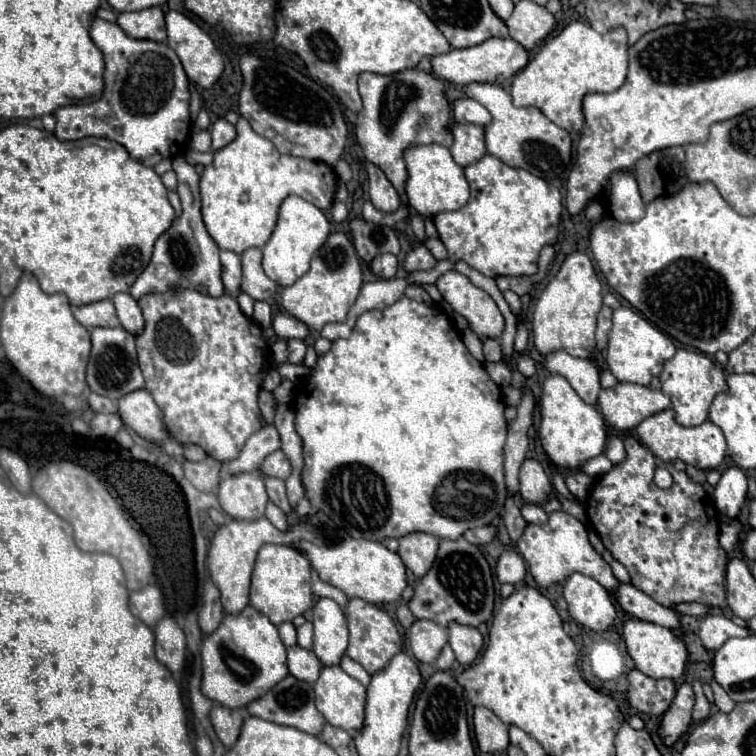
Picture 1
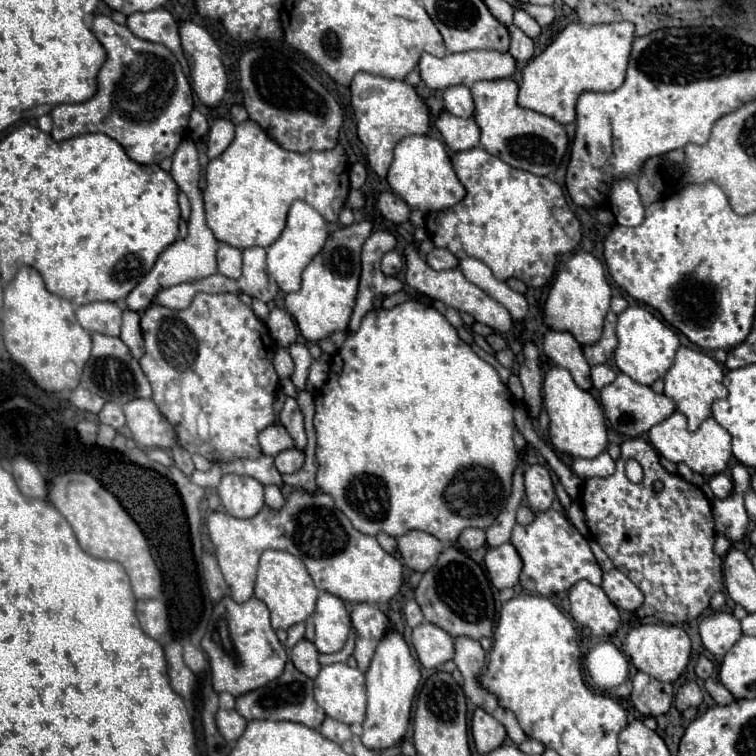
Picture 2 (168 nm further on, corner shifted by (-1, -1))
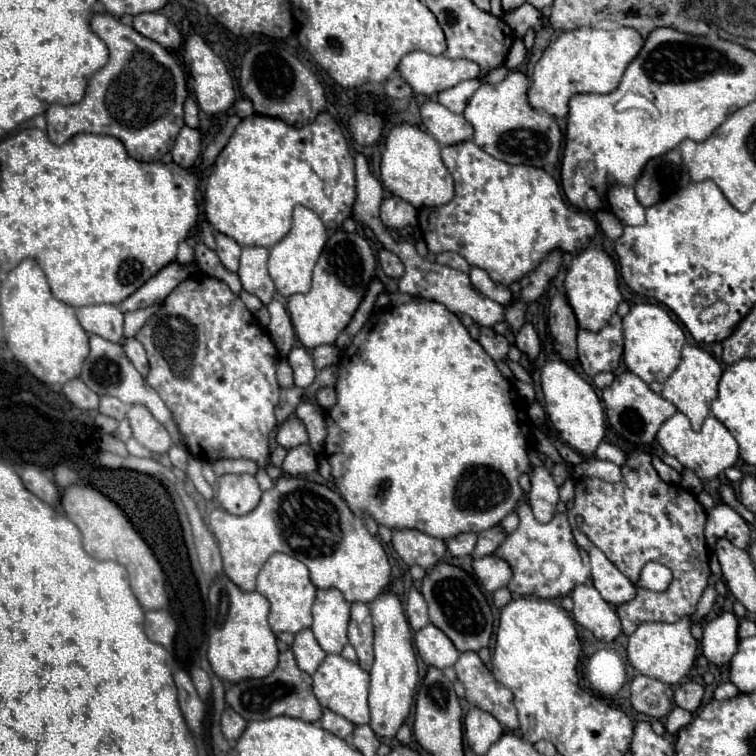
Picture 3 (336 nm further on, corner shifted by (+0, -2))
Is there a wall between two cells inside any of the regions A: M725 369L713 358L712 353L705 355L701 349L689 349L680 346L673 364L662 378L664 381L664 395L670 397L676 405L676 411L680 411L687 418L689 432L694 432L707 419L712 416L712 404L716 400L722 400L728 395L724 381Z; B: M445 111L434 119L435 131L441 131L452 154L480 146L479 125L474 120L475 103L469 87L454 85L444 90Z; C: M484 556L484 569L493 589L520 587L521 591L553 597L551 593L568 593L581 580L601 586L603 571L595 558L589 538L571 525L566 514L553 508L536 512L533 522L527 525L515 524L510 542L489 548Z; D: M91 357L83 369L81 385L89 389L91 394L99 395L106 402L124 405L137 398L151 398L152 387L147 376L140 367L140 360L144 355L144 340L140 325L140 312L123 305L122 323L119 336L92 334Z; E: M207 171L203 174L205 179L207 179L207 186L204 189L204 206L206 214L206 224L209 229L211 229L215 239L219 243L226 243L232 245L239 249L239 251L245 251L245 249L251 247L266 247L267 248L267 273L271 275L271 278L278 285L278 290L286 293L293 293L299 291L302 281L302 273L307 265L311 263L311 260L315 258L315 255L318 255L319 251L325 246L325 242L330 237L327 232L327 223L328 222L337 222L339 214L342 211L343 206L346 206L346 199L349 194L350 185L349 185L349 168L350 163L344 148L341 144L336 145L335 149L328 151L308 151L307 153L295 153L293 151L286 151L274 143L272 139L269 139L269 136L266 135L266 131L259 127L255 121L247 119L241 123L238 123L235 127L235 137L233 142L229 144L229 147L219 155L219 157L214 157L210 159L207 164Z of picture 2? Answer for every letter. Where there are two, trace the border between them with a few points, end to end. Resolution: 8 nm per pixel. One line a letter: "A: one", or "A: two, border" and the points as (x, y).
A: one
B: two, border (445, 111), (463, 118), (473, 118)
C: two, border (510, 541), (522, 561), (519, 586)
D: two, border (119, 336), (131, 354), (139, 360)
E: two, border (327, 222), (304, 200), (296, 199), (288, 209), (285, 224), (278, 237), (266, 247)

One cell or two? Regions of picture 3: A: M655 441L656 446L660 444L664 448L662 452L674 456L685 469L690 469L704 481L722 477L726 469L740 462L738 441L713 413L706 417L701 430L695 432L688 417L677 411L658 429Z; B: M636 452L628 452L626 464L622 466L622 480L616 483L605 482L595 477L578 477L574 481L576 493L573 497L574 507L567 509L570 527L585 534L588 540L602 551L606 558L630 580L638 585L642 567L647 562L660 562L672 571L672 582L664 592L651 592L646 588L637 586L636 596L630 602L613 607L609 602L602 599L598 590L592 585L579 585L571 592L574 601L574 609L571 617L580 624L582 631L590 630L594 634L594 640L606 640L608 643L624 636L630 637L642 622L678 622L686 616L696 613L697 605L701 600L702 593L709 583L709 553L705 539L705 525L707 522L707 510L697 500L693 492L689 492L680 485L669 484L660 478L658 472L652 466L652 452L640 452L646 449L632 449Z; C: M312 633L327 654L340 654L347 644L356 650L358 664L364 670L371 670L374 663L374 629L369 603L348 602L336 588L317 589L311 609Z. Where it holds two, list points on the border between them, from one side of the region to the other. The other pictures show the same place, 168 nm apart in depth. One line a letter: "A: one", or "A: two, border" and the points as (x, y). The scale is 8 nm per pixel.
A: one
B: two, border (615, 607), (614, 611), (620, 621), (622, 635)
C: two, border (351, 603), (346, 633), (348, 643)

